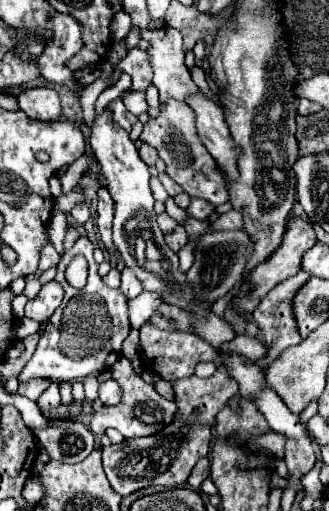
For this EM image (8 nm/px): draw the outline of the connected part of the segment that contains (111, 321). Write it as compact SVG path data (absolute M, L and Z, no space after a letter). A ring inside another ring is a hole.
M79 237L71 249L67 249L57 265L55 281L61 283L65 297L57 311L47 321L39 345L19 375L19 381L25 383L33 377L45 377L51 381L83 381L89 375L99 375L107 371L121 353L121 345L129 335L129 317L127 317L127 299L121 289L109 289L97 275L93 259L93 243L87 237ZM77 255L85 255L89 261L89 279L83 289L75 289L65 281L65 267Z

